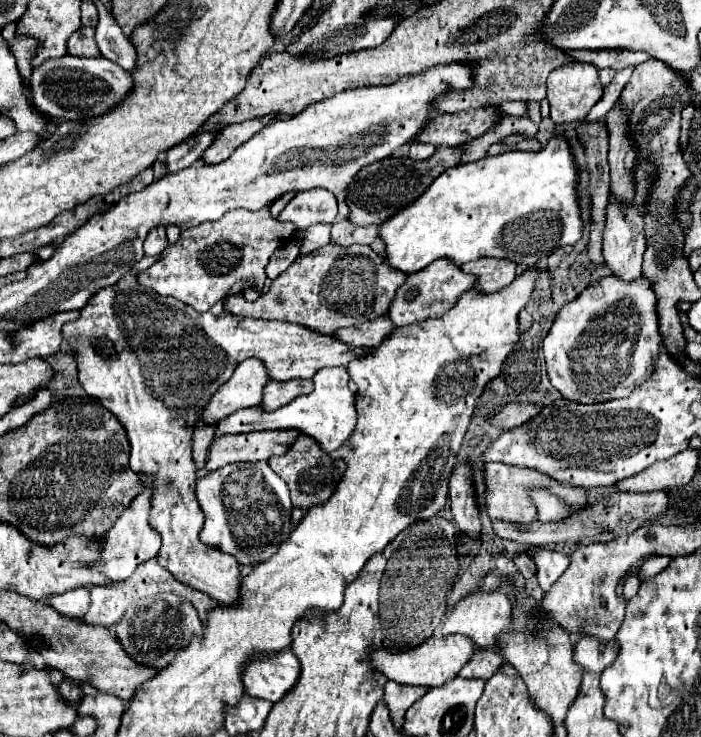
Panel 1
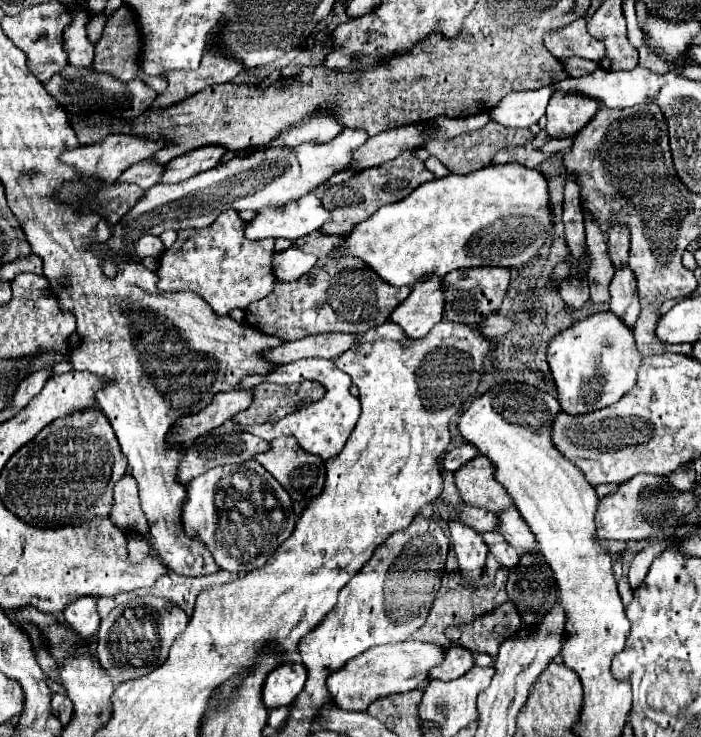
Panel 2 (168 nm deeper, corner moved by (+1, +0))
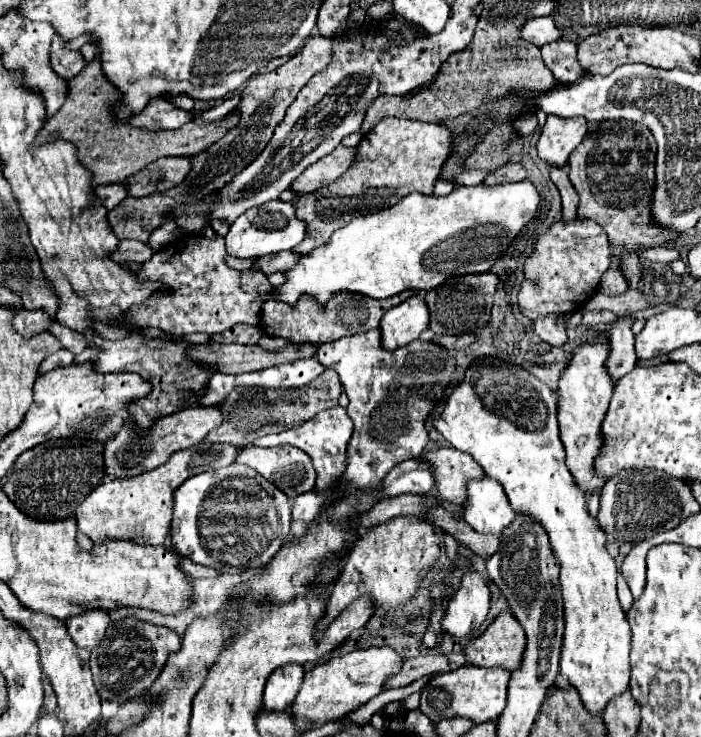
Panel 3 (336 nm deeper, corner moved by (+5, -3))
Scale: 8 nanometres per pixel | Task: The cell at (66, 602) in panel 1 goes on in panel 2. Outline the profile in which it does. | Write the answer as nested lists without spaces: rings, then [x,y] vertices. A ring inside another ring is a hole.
[[[78,598],[76,602],[70,602],[62,616],[72,630],[82,638],[92,638],[98,632],[100,618],[96,612],[96,600],[94,598]]]

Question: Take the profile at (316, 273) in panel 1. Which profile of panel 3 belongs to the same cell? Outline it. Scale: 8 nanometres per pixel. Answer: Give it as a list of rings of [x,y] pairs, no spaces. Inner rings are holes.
[[[406,291],[406,293],[390,297],[388,301],[374,301],[370,297],[368,299],[358,297],[358,293],[338,293],[338,297],[332,297],[326,313],[322,313],[318,309],[318,305],[314,305],[314,301],[310,301],[310,297],[302,297],[302,301],[298,301],[298,309],[286,309],[286,305],[278,305],[278,301],[266,301],[266,305],[262,305],[260,327],[264,329],[266,335],[284,337],[284,339],[290,339],[292,343],[312,343],[312,345],[330,343],[330,341],[336,341],[346,335],[376,329],[382,315],[388,309],[396,307],[398,303],[406,301],[412,295],[416,295],[416,293]]]

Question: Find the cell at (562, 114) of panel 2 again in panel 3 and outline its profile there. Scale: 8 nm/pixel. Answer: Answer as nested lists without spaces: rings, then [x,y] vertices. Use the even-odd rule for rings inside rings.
[[[548,115],[546,125],[536,143],[538,157],[548,165],[564,167],[568,163],[570,153],[584,141],[586,133],[588,133],[588,123],[582,117],[562,119]]]

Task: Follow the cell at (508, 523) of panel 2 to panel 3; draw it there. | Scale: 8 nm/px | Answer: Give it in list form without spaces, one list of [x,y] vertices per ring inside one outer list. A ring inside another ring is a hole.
[[[490,477],[470,479],[466,491],[468,501],[464,505],[464,521],[478,533],[500,535],[514,519],[514,511],[502,485]]]

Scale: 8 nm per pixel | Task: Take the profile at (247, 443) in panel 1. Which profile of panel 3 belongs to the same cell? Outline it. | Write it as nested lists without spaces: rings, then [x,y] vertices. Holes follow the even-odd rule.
[[[198,443],[182,453],[174,453],[166,465],[150,473],[142,473],[132,477],[132,481],[114,481],[108,479],[106,483],[98,485],[78,507],[76,507],[76,523],[78,529],[88,535],[94,543],[106,539],[122,539],[136,545],[162,545],[168,537],[170,521],[172,521],[172,505],[174,505],[174,491],[192,475],[204,471],[216,471],[234,463],[238,449],[230,445],[204,445]]]

